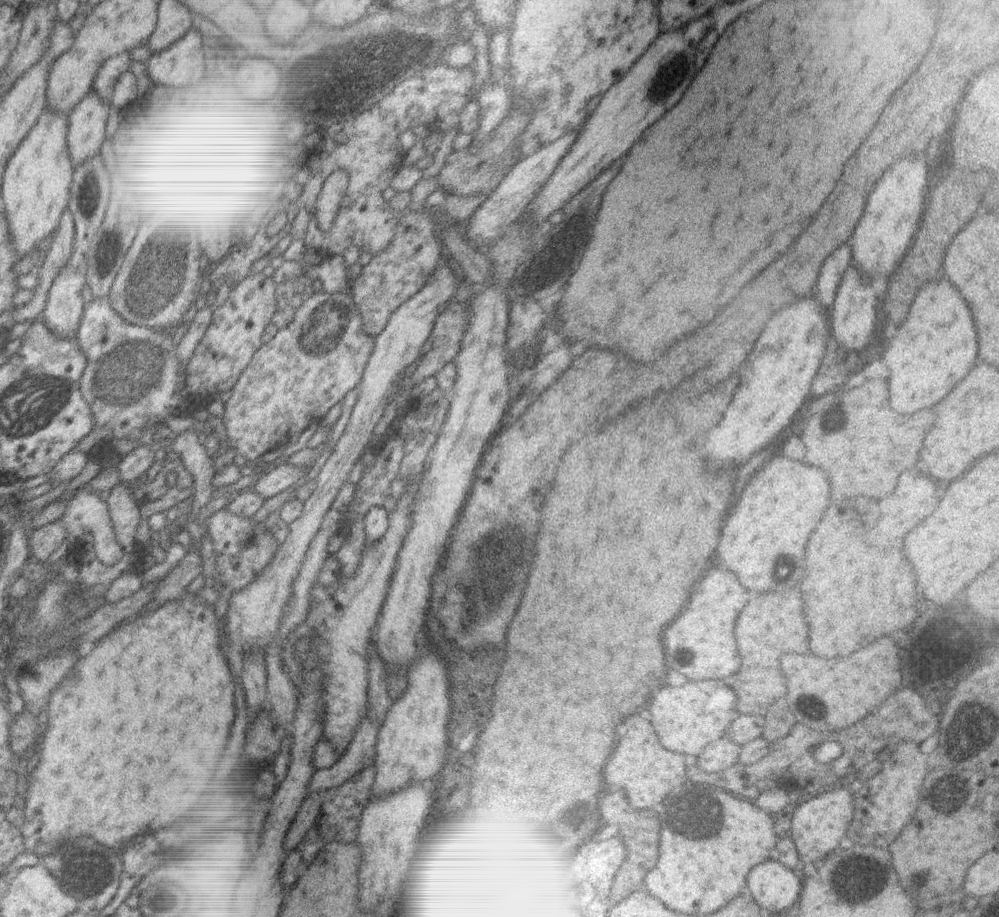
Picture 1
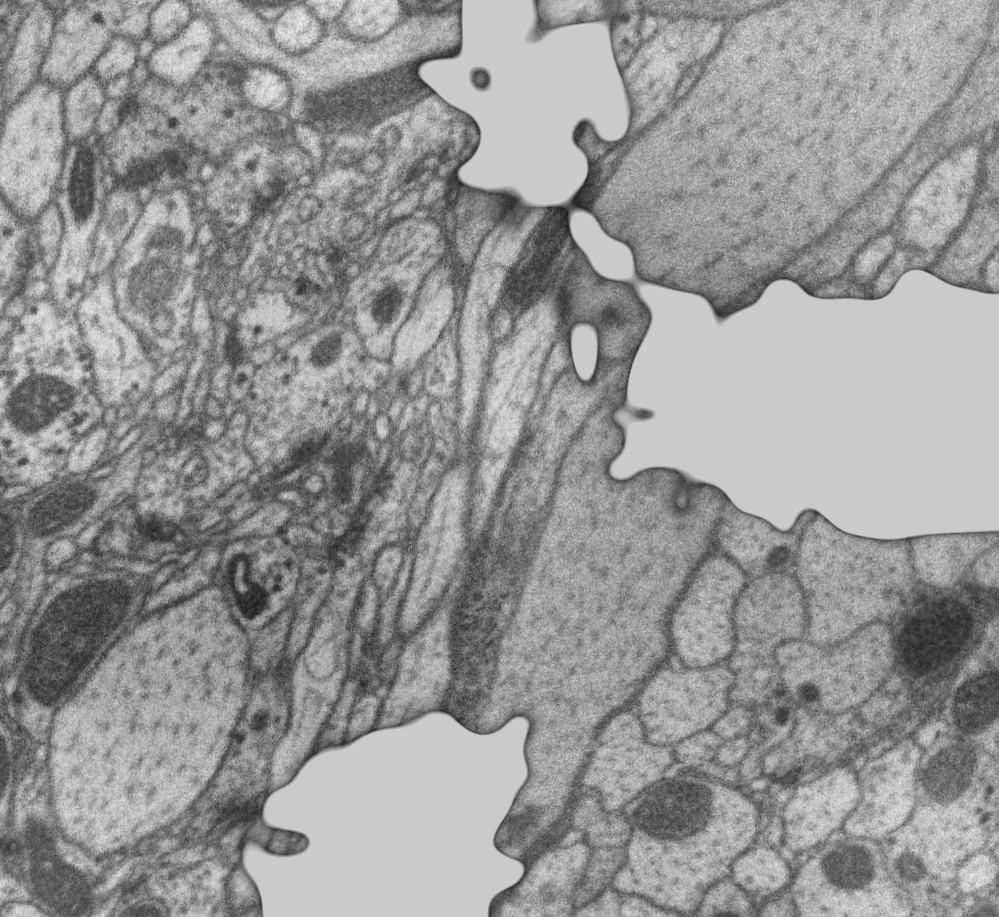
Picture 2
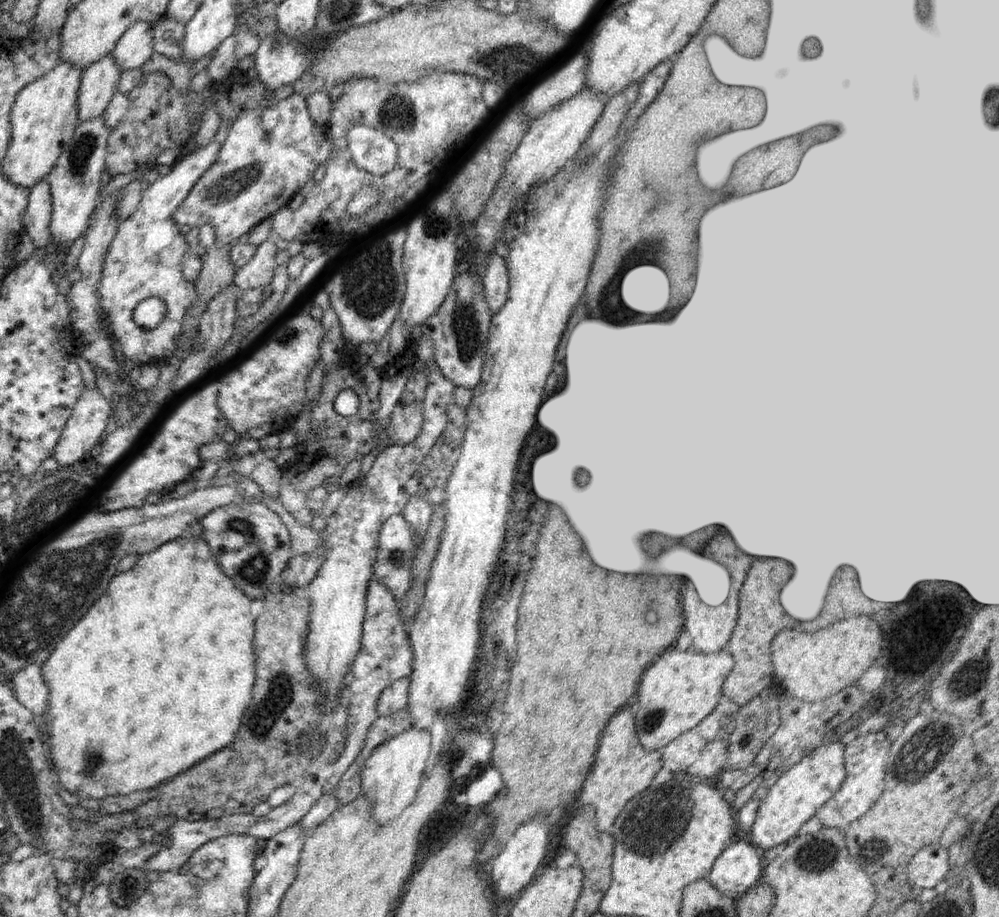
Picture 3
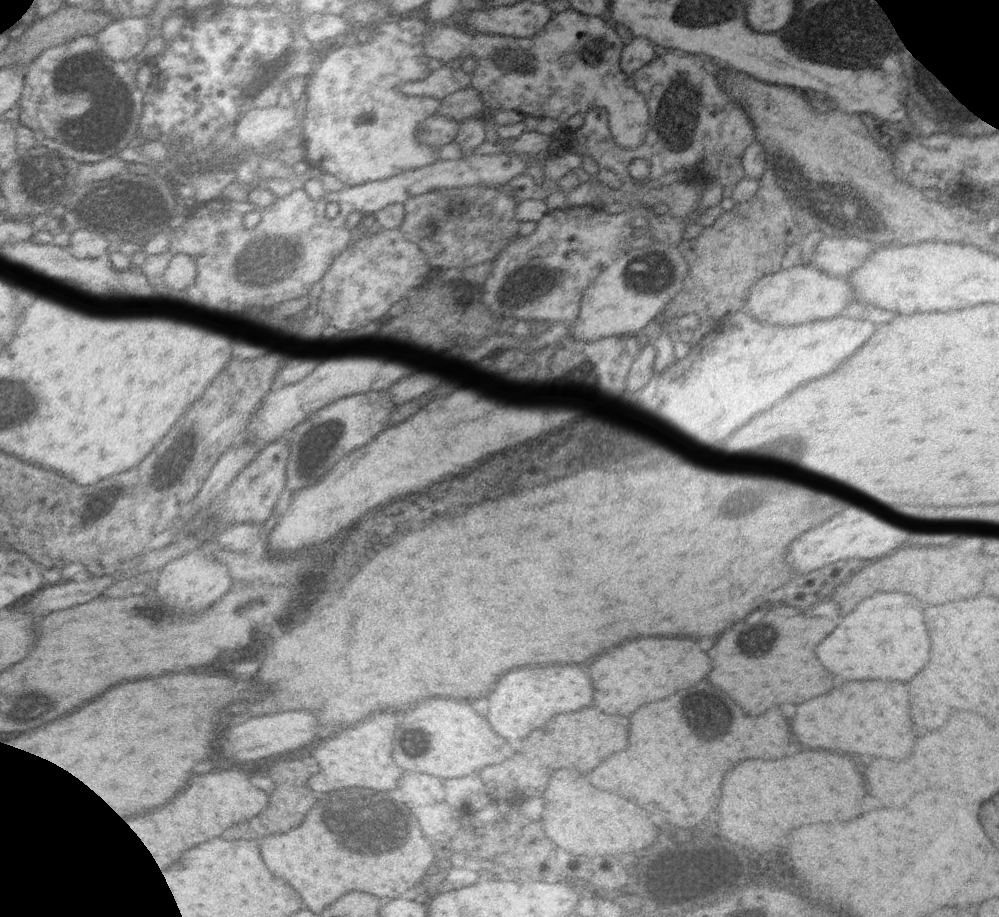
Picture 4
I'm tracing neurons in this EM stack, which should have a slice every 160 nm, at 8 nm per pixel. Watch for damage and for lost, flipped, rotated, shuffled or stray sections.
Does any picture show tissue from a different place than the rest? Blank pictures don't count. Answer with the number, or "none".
none

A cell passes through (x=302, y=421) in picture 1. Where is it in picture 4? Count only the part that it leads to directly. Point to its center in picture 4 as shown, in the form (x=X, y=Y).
(x=366, y=280)

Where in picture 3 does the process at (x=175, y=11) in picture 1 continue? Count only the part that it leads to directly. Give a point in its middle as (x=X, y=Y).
(x=184, y=5)

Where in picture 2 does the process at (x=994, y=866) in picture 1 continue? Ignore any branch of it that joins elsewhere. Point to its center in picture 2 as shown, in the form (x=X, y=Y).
(x=980, y=871)

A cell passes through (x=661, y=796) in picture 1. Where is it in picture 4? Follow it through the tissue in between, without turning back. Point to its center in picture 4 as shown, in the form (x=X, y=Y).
(x=360, y=756)

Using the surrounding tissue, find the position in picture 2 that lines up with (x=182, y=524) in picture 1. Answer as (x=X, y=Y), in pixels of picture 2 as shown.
(x=197, y=538)

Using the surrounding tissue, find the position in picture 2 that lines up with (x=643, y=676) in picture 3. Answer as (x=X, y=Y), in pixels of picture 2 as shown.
(x=630, y=691)

